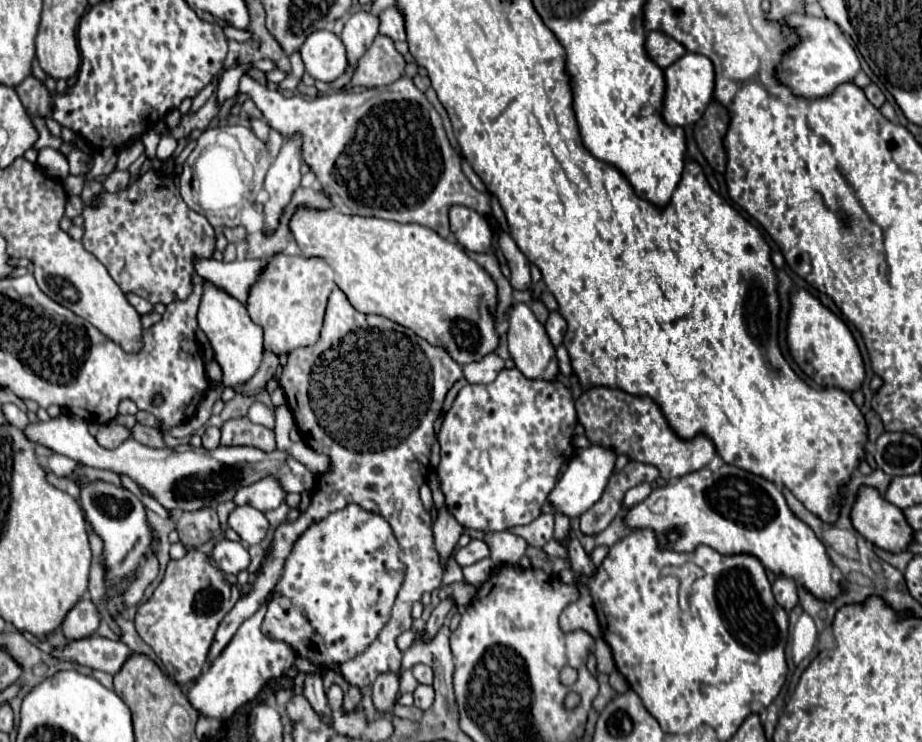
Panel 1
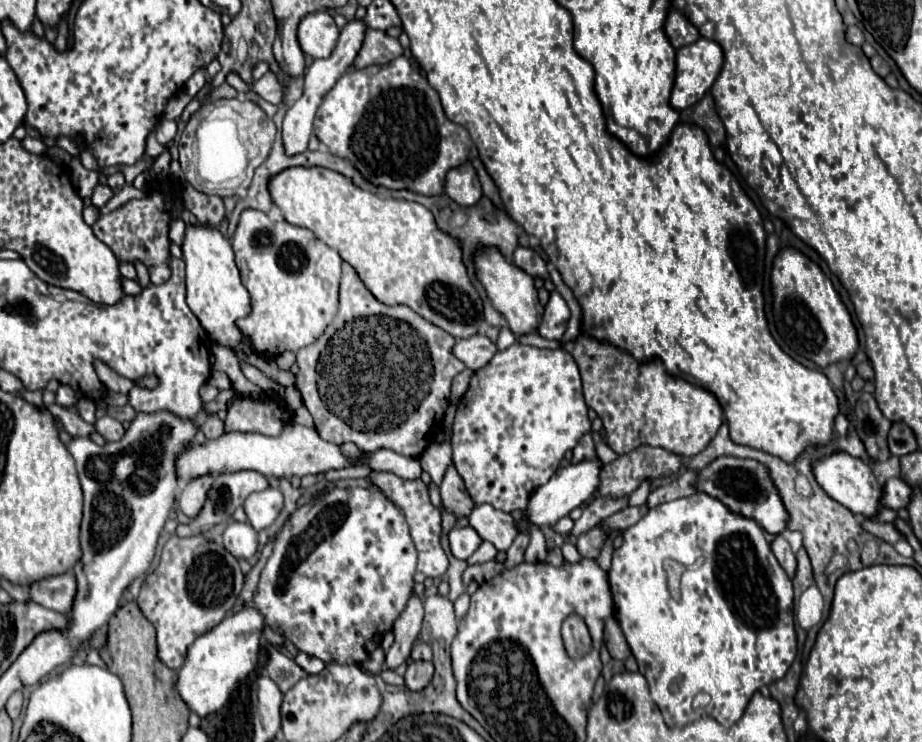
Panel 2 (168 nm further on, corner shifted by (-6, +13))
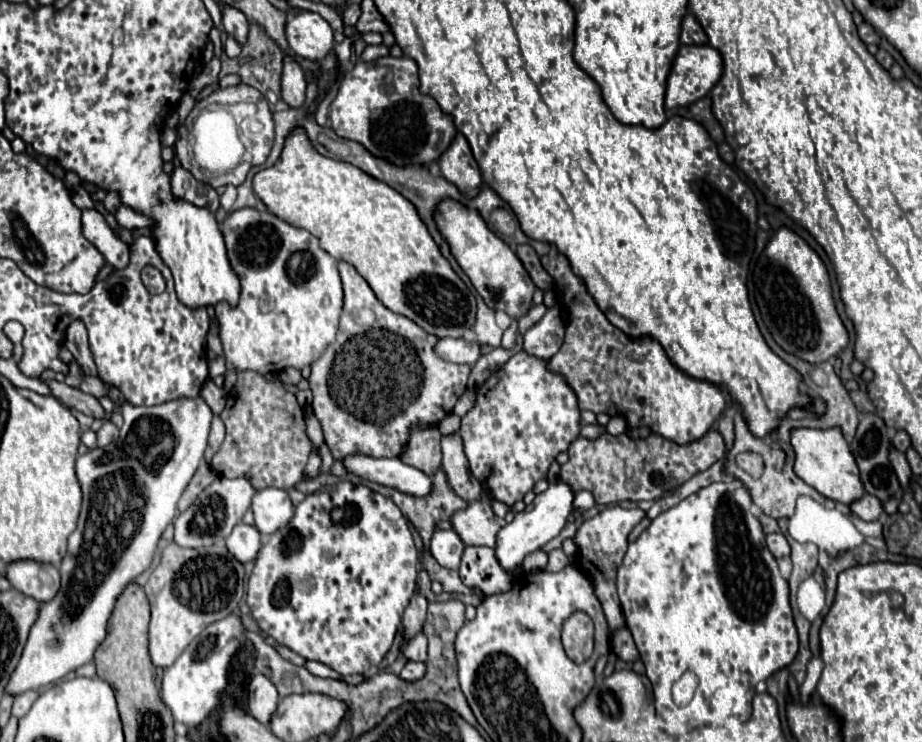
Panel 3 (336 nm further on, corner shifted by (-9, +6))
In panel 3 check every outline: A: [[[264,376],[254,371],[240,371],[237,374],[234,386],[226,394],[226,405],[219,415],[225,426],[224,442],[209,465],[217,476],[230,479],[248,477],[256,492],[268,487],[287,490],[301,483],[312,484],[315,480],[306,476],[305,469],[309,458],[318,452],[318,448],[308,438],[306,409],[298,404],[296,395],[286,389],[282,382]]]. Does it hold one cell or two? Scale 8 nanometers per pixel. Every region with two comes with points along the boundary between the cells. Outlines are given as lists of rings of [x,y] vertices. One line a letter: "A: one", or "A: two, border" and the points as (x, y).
A: one

